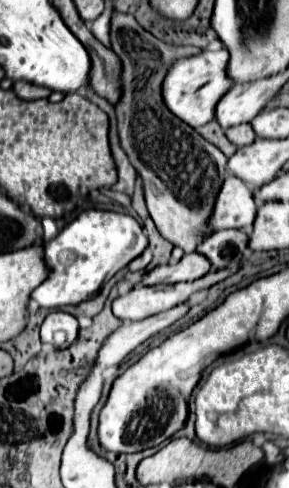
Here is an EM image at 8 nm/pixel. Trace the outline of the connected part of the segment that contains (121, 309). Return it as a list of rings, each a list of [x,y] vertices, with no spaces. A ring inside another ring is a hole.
[[[238,267],[226,269],[226,271],[210,271],[202,279],[194,279],[194,281],[186,281],[178,285],[154,285],[154,287],[138,285],[130,293],[114,299],[112,311],[122,321],[140,321],[150,315],[162,313],[174,305],[184,303],[192,293],[208,289],[214,283],[224,281],[226,277],[234,275],[236,271]]]

